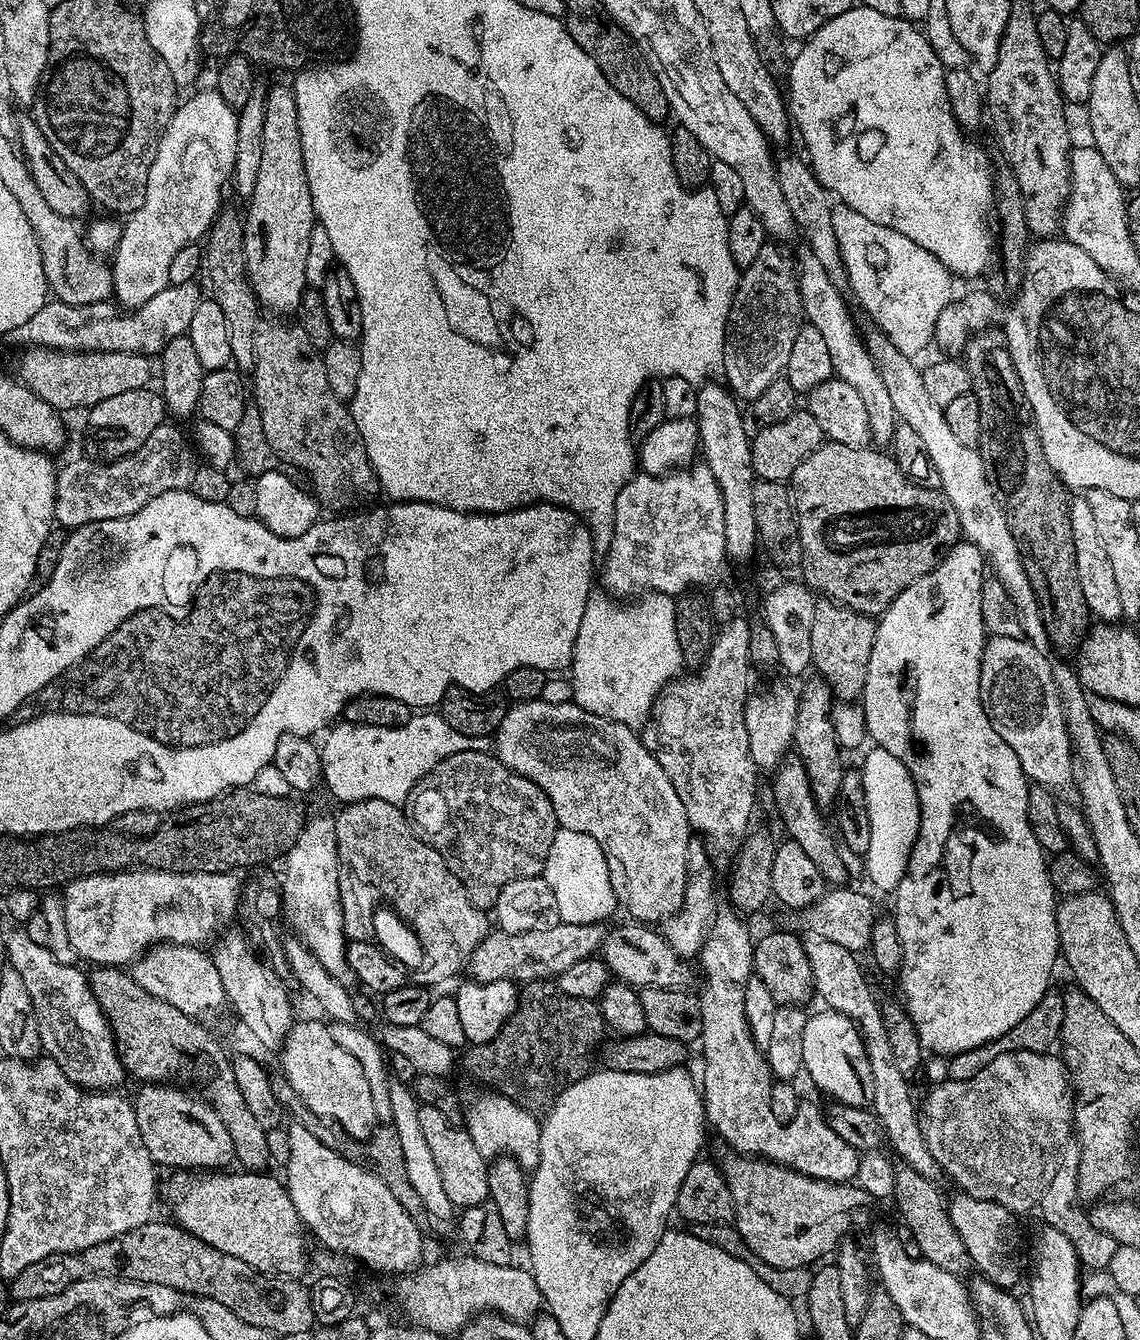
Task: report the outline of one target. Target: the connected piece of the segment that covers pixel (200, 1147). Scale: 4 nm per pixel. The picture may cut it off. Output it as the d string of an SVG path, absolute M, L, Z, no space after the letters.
M144 1082L139 1085L134 1107L138 1118L138 1130L142 1134L142 1142L146 1142L146 1150L150 1150L150 1158L157 1166L164 1164L172 1170L224 1170L233 1163L236 1151L234 1142L230 1142L230 1130L222 1124L222 1118L212 1109L203 1095L191 1096L187 1087L177 1086L172 1082Z

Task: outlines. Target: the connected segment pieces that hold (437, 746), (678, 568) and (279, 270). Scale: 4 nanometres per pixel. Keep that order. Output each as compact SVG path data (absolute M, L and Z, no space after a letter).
M438 714L428 720L428 748L416 748L416 723L410 719L402 726L358 726L336 722L327 729L324 744L319 745L320 761L324 767L323 783L340 799L340 802L353 800L381 800L403 805L411 797L420 779L438 762L459 752L492 752L492 736L467 736L458 734L450 722Z
M696 462L690 470L672 470L663 476L636 474L626 482L626 486L622 486L616 499L612 541L606 549L608 557L602 560L604 584L616 598L631 597L635 588L676 598L706 583L719 570L720 563L725 562L725 550L723 498L707 464Z
M291 87L267 89L264 97L264 109L266 110L266 122L262 122L262 163L258 169L258 182L254 182L254 194L247 197L248 216L243 217L244 221L244 253L246 254L246 270L248 271L248 280L252 283L252 289L256 295L257 301L269 308L272 314L288 314L284 312L295 313L300 307L300 299L306 291L306 257L310 250L310 234L313 228L317 227L316 211L310 198L310 186L306 182L306 166L302 158L302 134L298 130L298 106L296 105L296 94Z

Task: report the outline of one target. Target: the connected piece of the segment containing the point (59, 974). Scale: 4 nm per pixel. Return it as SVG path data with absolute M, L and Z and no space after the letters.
M12 930L10 934L7 933L6 939L8 941L8 957L7 963L14 969L18 970L18 974L22 974L22 982L26 982L26 990L30 990L30 998L34 1002L34 1014L38 1022L38 1034L40 1035L40 1047L51 1059L58 1062L58 1066L62 1066L62 1070L66 1074L66 1078L70 1078L70 1082L74 1082L79 1088L87 1088L89 1090L116 1090L121 1086L120 1083L126 1080L126 1069L123 1060L120 1059L118 1045L115 1036L112 1034L112 1025L104 1016L102 1006L98 1006L98 1002L94 998L92 988L88 984L88 977L82 971L79 972L79 967L76 964L63 964L58 962L58 958L54 958L54 954L47 946L34 942L30 939L30 934L26 934L22 930Z

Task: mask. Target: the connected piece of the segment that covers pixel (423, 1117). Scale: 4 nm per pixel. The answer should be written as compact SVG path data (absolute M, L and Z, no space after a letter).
M420 1104L419 1107L419 1125L427 1145L430 1146L434 1163L438 1166L438 1175L442 1178L443 1189L446 1190L453 1209L463 1210L485 1203L488 1200L489 1161L485 1160L482 1154L478 1154L478 1146L474 1146L470 1134L459 1123L434 1110L434 1106Z

